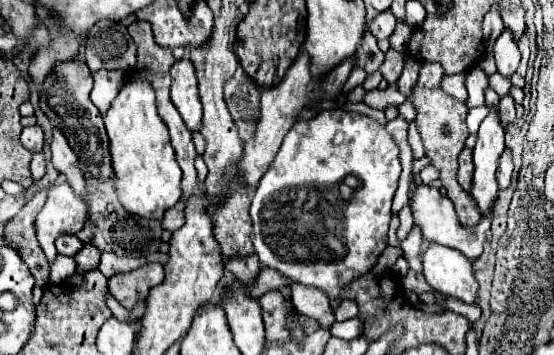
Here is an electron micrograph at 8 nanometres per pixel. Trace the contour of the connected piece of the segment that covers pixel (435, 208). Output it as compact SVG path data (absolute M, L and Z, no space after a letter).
M425 183L415 187L415 191L413 191L411 199L409 199L409 207L411 207L411 213L413 213L415 225L423 233L423 241L453 247L453 249L461 251L465 257L469 257L471 261L475 261L483 253L485 241L487 241L487 231L491 227L492 213L486 214L475 229L465 229L457 221L457 215L455 215L455 209L453 209L453 203L449 201L449 197L443 197L437 187L429 187Z

